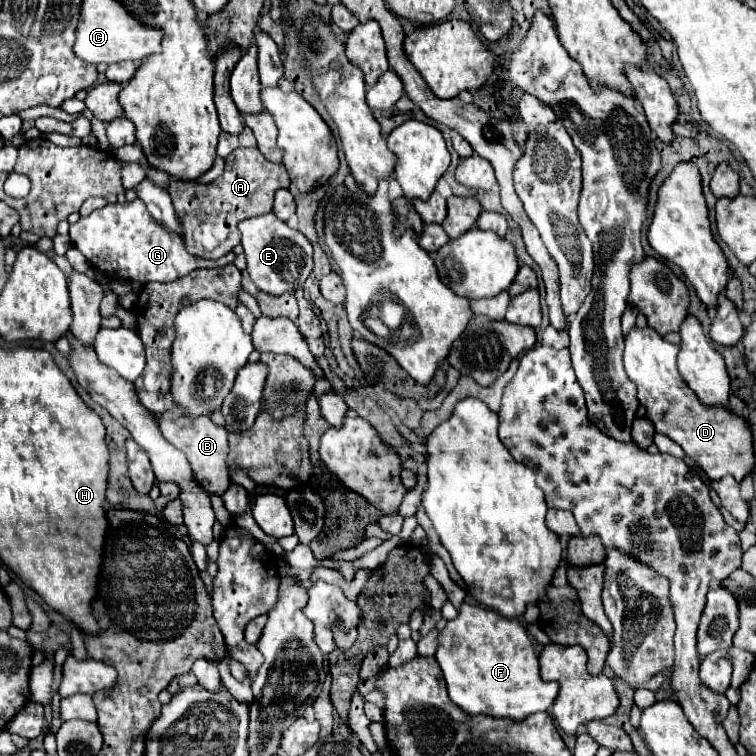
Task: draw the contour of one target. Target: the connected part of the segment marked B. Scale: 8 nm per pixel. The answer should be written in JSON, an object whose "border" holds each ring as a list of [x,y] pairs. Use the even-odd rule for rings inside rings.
{"border":[[[178,417],[172,421],[160,419],[160,431],[166,441],[170,441],[174,447],[186,453],[196,479],[204,485],[204,489],[212,495],[222,495],[228,485],[230,485],[230,475],[228,475],[228,431],[224,427],[218,427],[212,423],[210,417],[198,417],[198,419],[188,419],[188,417]]]}

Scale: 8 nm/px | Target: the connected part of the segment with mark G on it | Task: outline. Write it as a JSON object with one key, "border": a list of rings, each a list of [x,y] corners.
{"border":[[[134,199],[130,203],[108,203],[106,207],[92,211],[88,217],[80,217],[78,223],[70,225],[70,239],[72,239],[72,245],[88,259],[88,263],[96,271],[104,273],[108,279],[128,281],[128,283],[140,281],[142,285],[148,283],[148,281],[160,281],[160,283],[176,281],[176,279],[180,279],[182,275],[188,275],[194,269],[222,267],[222,265],[232,263],[234,257],[236,257],[234,253],[228,253],[228,255],[220,257],[218,261],[208,261],[208,259],[200,259],[200,257],[190,255],[184,247],[182,237],[172,235],[172,231],[164,231],[164,227],[160,227],[160,223],[156,223],[156,219],[152,219],[152,215],[148,215],[148,209],[146,209],[144,201],[140,201],[140,199]]]}

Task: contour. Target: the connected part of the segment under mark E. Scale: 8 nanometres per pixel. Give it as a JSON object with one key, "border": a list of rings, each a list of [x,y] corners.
{"border":[[[274,213],[246,219],[238,225],[241,232],[241,245],[248,259],[248,273],[254,285],[268,295],[282,295],[286,291],[296,291],[304,287],[304,281],[312,273],[312,245],[296,229],[290,229]]]}

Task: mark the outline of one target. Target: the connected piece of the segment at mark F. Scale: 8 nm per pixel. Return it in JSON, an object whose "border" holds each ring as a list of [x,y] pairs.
{"border":[[[464,603],[458,617],[440,631],[438,641],[436,661],[444,673],[450,699],[462,711],[520,721],[532,713],[548,711],[556,701],[558,683],[542,681],[538,655],[518,619],[506,619],[492,609]]]}

